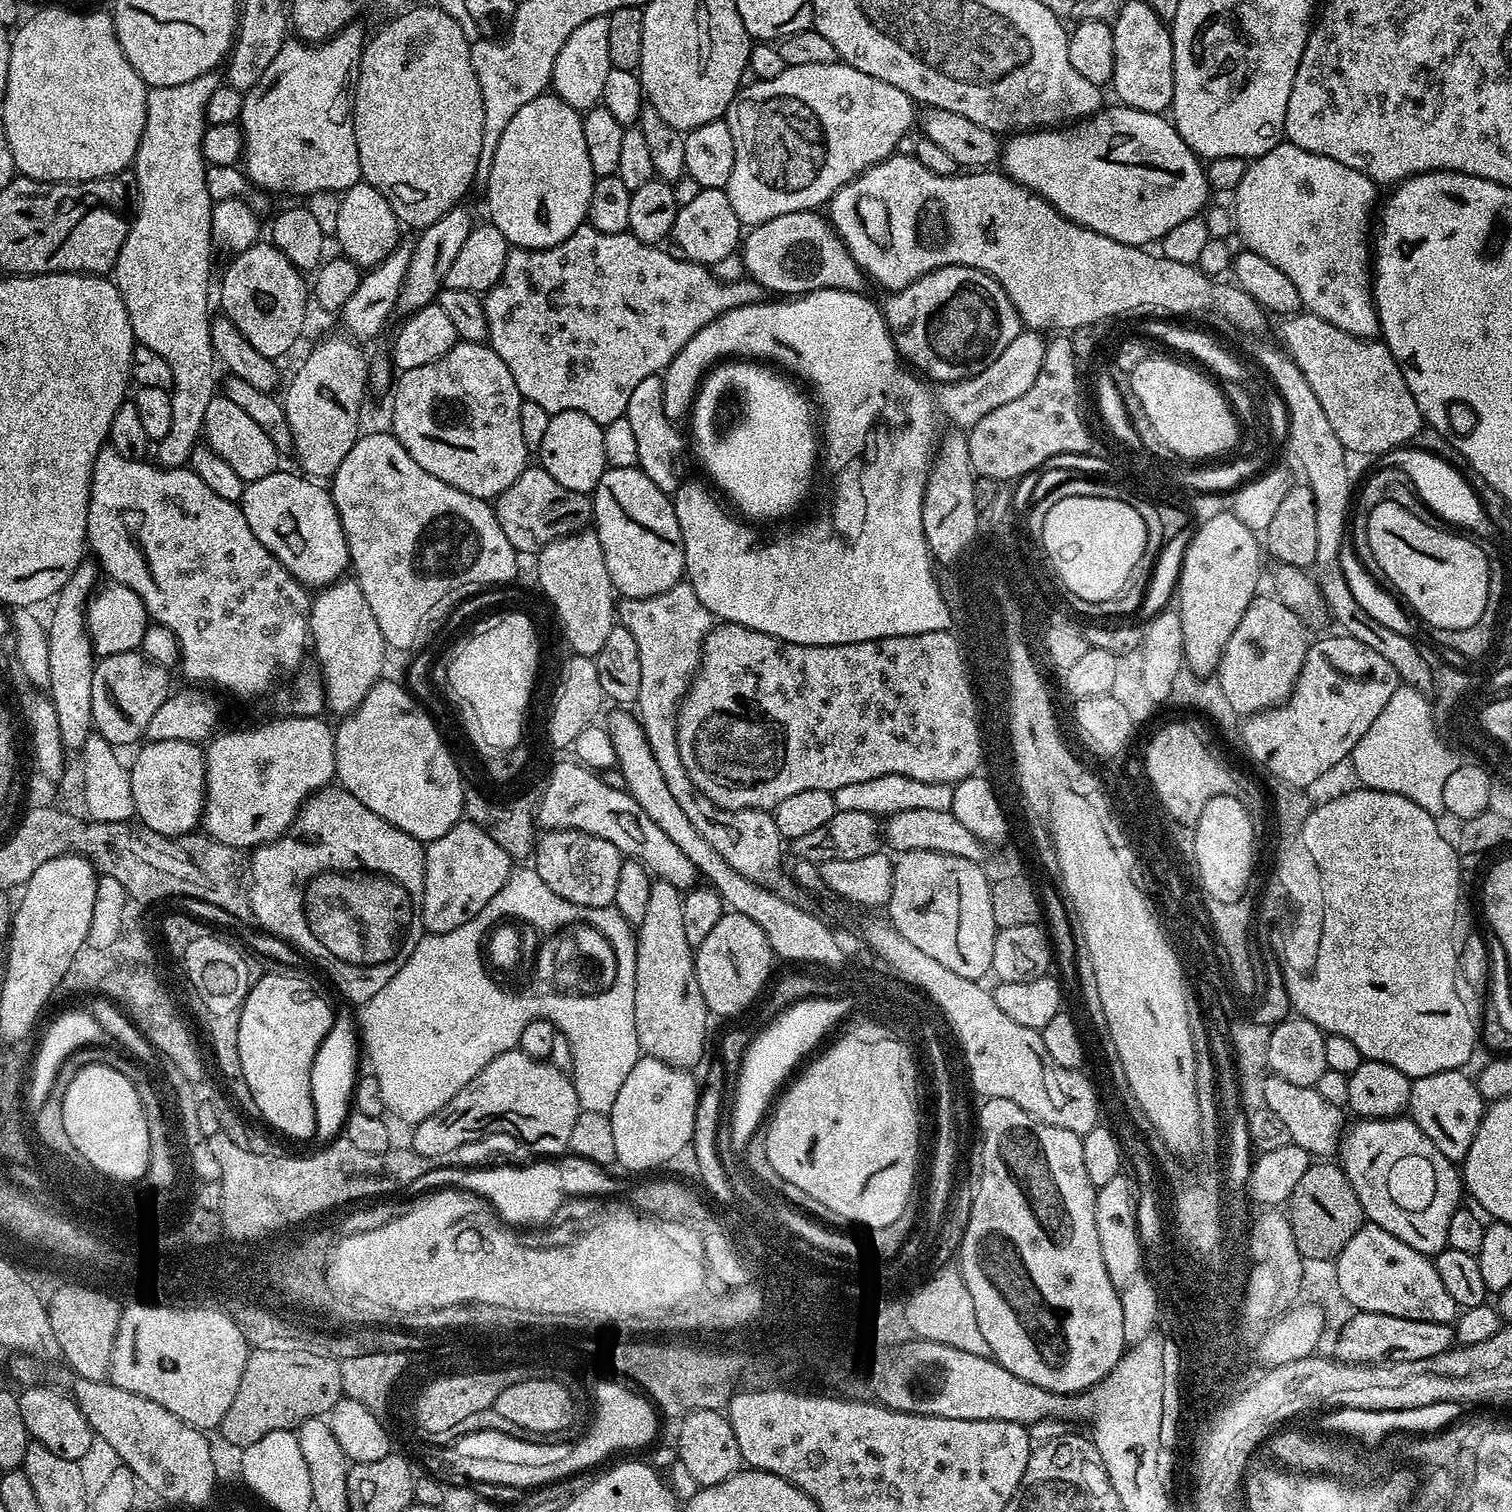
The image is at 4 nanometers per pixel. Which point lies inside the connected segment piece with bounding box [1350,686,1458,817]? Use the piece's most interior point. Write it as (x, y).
(1403, 752)

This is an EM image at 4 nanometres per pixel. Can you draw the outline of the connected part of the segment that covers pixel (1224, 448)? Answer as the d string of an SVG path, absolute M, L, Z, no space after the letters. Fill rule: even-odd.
M1151 354L1134 367L1130 386L1138 394L1151 425L1177 457L1204 460L1207 456L1220 456L1228 451L1231 453L1237 447L1237 413L1220 393L1221 385L1215 379L1209 379L1188 364L1179 364L1176 360L1167 360L1157 354Z

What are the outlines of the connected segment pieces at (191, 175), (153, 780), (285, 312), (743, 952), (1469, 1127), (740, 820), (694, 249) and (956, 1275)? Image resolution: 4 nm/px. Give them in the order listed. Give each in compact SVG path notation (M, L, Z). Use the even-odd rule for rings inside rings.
M214 71L194 78L194 82L182 82L178 86L148 88L148 97L146 98L146 126L142 130L142 138L138 142L138 150L136 151L136 159L134 161L134 169L136 168L134 187L138 190L138 203L135 205L135 208L137 207L136 217L133 218L132 225L130 225L129 228L127 225L126 235L122 239L122 250L118 254L116 267L114 269L114 283L118 291L122 294L122 302L126 306L126 314L130 318L133 341L135 341L136 344L146 346L150 350L155 350L155 352L166 361L166 366L170 366L170 374L172 375L172 387L170 389L172 394L170 398L170 430L166 433L166 438L157 440L154 444L154 460L161 468L182 468L191 461L192 452L202 440L204 419L206 418L206 406L210 406L212 397L217 395L218 392L218 382L216 386L217 365L214 363L212 339L210 338L212 323L210 321L210 315L208 316L208 283L212 280L212 248L214 249L214 241L212 239L212 206L214 201L211 194L206 190L206 165L204 155L202 154L202 138L204 137L206 127L206 121L204 119L204 115L206 114L206 102L210 102L210 94L214 94L214 90L218 90L221 83L221 73Z
M148 740L139 745L140 753L130 760L130 790L134 790L134 806L139 823L163 836L187 836L197 831L202 820L204 790L204 748L185 740Z
M271 242L252 244L231 259L232 265L225 270L224 281L220 284L223 315L242 330L242 338L246 338L258 354L271 360L281 358L295 346L308 316L310 288L305 277Z
M728 910L718 918L714 930L694 952L696 958L696 977L702 990L709 1013L716 1016L736 1016L744 1012L756 1000L760 991L765 991L764 983L772 972L774 953L762 926L750 922L746 914Z
M1457 1070L1455 1072L1439 1072L1438 1074L1426 1074L1422 1078L1412 1080L1412 1089L1410 1090L1410 1102L1406 1109L1407 1115L1450 1158L1453 1162L1463 1162L1466 1154L1470 1150L1470 1142L1474 1142L1474 1134L1478 1134L1478 1126L1482 1122L1486 1111L1486 1102L1482 1094L1476 1088L1476 1081L1471 1075L1467 1076L1467 1071Z
M681 582L662 594L654 594L654 598L621 599L618 604L618 620L623 628L634 634L634 642L638 642L642 686L638 689L634 708L650 742L650 750L654 750L654 762L658 762L658 770L662 770L662 778L666 778L670 794L674 794L674 802L678 802L678 806L682 806L682 814L694 822L694 830L698 830L698 834L702 834L702 838L706 838L706 842L710 842L710 846L722 858L726 858L726 862L730 862L738 874L771 888L790 902L803 905L803 894L780 873L782 837L775 815L762 808L731 812L710 802L710 798L706 798L706 794L702 794L694 782L690 782L686 766L682 766L682 758L678 754L676 713L700 666L704 639L714 627L712 613L706 610L706 606L702 606L702 598L694 594L692 585Z
M700 188L693 200L679 205L671 239L681 248L687 259L705 266L713 266L726 255L737 251L742 244L742 225L734 206L730 206L727 191L722 188Z
M955 1263L944 1264L923 1282L928 1288L924 1287L924 1292L919 1292L920 1296L912 1300L912 1308L908 1308L908 1324L916 1328L916 1333L924 1332L924 1340L932 1336L930 1342L942 1342L946 1346L966 1350L966 1354L989 1355L986 1338L982 1338L978 1317L974 1315L974 1302L970 1298L970 1290L966 1290L966 1282L959 1267Z

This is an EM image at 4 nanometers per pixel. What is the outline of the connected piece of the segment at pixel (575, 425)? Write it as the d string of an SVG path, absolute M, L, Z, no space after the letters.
M578 410L550 415L550 426L546 426L546 434L538 449L539 467L544 468L554 482L566 486L566 490L585 494L595 492L606 467L606 454L602 450L603 433L601 424L594 422L594 418L586 418L586 414Z

